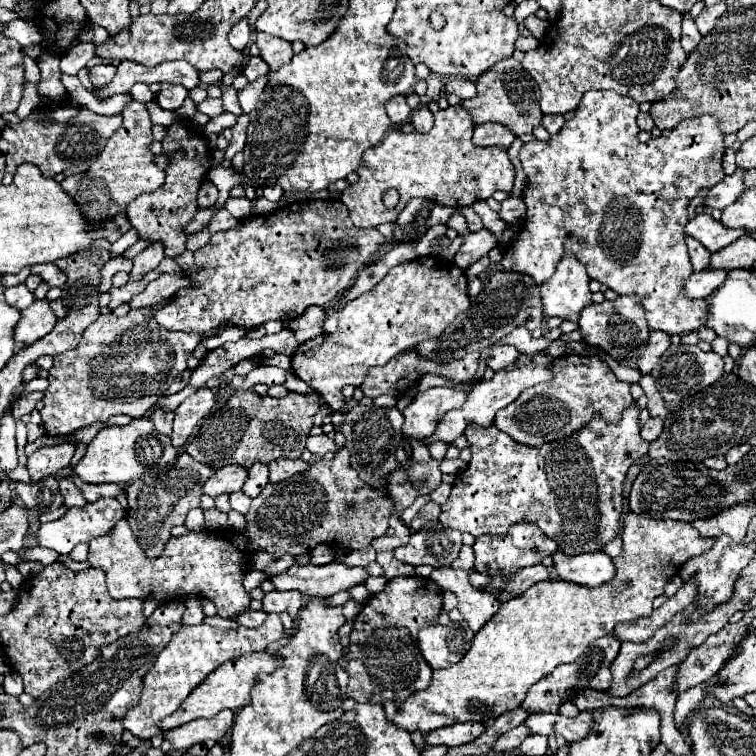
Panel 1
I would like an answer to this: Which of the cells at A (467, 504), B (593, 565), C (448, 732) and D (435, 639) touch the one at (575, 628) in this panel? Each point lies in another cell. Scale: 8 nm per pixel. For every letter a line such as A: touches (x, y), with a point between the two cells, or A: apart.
A: touches (621, 525)
B: touches (593, 587)
C: touches (453, 724)
D: touches (460, 659)

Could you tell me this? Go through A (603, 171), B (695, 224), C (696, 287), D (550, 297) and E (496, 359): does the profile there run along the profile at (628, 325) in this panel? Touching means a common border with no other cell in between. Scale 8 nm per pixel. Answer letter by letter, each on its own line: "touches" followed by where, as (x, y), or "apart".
A: touches (642, 306)
B: apart
C: apart
D: touches (582, 309)
E: apart

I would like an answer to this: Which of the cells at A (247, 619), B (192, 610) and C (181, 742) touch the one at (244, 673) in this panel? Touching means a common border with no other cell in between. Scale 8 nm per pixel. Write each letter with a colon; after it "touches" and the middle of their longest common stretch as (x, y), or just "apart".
A: apart
B: apart
C: touches (199, 718)

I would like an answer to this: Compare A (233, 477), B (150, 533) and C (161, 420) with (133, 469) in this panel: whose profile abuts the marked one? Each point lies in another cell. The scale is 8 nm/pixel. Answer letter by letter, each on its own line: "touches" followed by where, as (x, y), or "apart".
A: apart
B: touches (153, 473)
C: touches (155, 429)

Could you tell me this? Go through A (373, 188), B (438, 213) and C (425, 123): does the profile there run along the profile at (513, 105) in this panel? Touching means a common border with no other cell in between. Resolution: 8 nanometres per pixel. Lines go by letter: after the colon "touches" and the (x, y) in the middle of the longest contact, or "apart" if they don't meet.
A: touches (468, 114)
B: apart
C: apart

